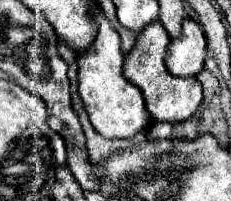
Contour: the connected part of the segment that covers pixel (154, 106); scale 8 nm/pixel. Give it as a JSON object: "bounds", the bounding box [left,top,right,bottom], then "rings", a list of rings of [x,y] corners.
{"bounds":[124,21,202,123],"rings":[[[160,21],[146,25],[138,35],[136,45],[124,59],[124,77],[128,81],[132,81],[136,87],[140,87],[140,91],[144,95],[146,111],[150,113],[152,119],[180,123],[180,121],[190,119],[194,115],[194,111],[198,109],[198,105],[202,101],[202,85],[194,77],[182,79],[182,77],[174,77],[168,73],[168,69],[164,65],[168,43],[170,43],[170,37]]]}

